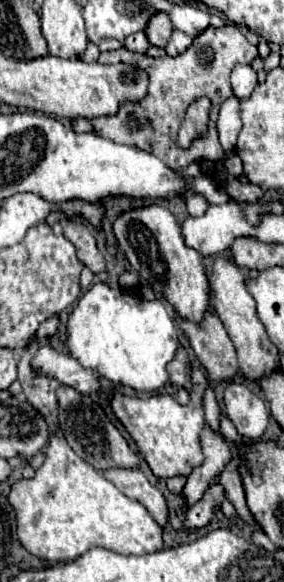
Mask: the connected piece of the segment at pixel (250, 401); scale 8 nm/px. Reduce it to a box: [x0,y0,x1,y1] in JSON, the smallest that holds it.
[224,382,268,438]

